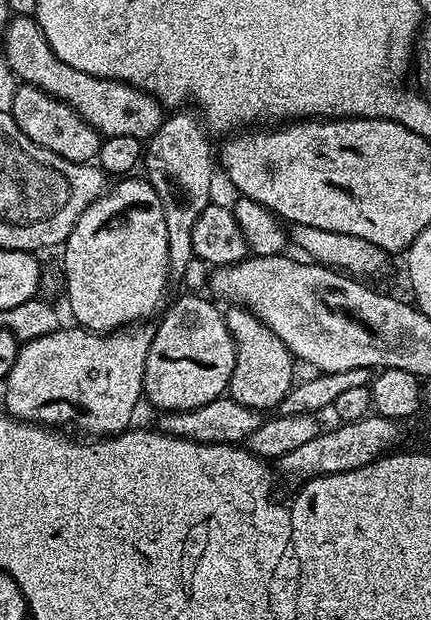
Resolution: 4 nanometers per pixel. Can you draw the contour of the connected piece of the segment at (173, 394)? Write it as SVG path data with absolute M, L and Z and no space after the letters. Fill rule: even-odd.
M185 294L175 299L169 311L163 314L160 315L161 323L156 323L151 348L147 352L144 397L151 405L158 406L161 412L194 410L203 404L211 404L211 400L222 397L228 391L237 355L237 346L225 323L222 307L217 307L215 303L197 294Z

